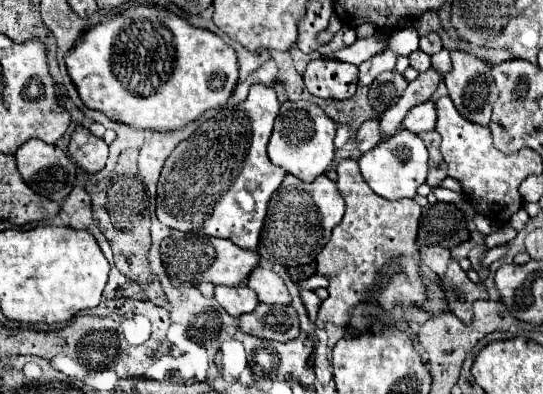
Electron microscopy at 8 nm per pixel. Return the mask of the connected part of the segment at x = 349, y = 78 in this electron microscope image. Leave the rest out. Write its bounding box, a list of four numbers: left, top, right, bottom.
[304,57,358,99]

